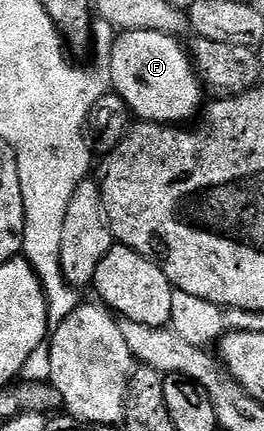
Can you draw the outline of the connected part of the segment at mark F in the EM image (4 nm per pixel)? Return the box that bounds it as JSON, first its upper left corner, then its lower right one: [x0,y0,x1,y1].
[109,31,202,125]

